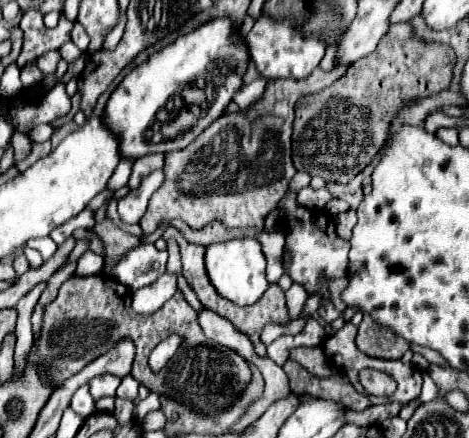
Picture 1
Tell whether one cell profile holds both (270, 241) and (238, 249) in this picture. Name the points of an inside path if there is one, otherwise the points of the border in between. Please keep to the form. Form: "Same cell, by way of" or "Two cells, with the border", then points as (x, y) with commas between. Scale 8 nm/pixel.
Two cells, with the border (256, 237), (257, 242), (261, 243), (261, 248), (266, 258), (266, 277), (270, 283)

